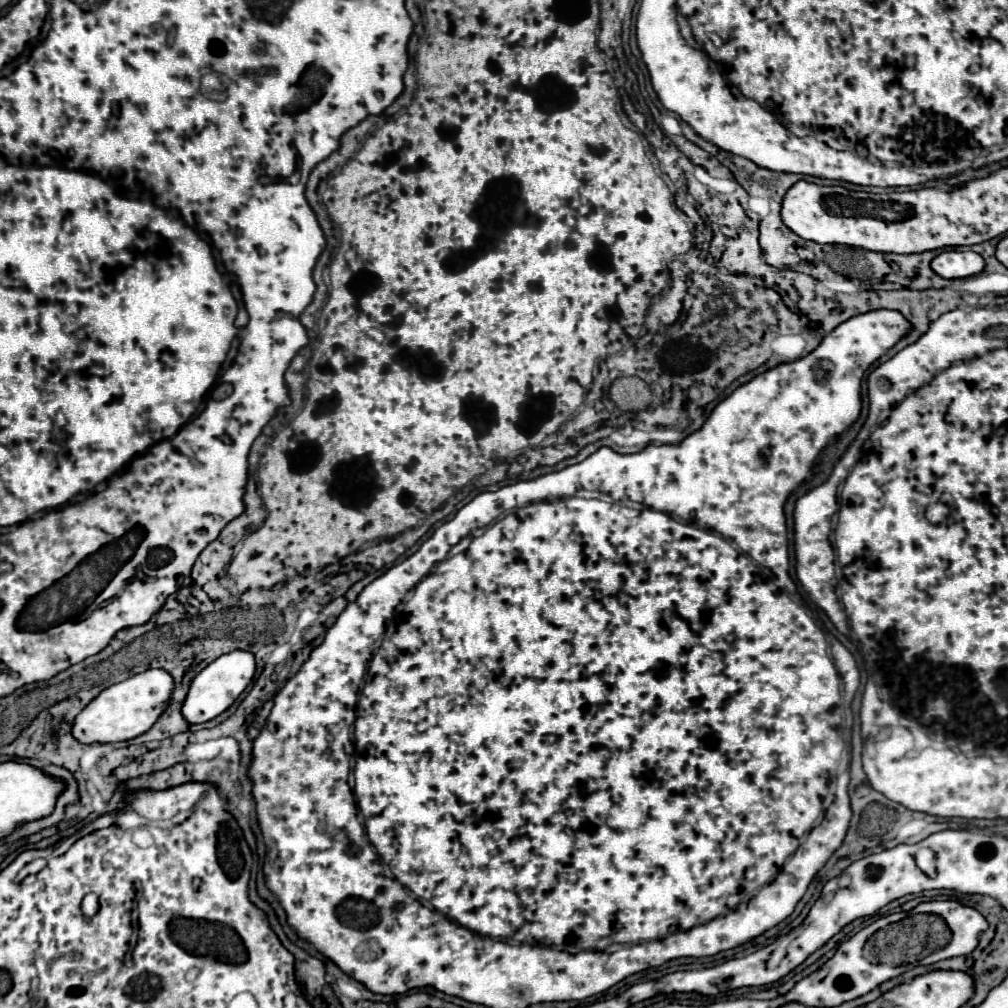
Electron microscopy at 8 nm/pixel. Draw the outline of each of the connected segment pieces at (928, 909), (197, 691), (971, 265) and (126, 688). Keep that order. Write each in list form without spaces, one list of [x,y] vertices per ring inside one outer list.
[[[931,900],[931,902],[921,902],[919,906],[915,906],[911,912],[919,914],[919,912],[925,912],[925,914],[939,914],[949,930],[951,930],[951,942],[937,950],[933,954],[929,954],[927,962],[919,965],[931,965],[939,960],[945,960],[945,958],[953,958],[953,956],[965,956],[969,952],[973,952],[979,944],[979,934],[983,930],[987,930],[987,920],[971,906],[963,906],[955,900],[945,900],[945,902],[939,902],[939,900]]]
[[[235,650],[235,652],[229,652],[229,654],[219,656],[217,660],[213,660],[205,670],[201,670],[193,678],[193,682],[189,686],[189,692],[187,692],[187,698],[183,702],[183,708],[181,708],[183,718],[189,724],[203,724],[203,722],[209,722],[209,720],[217,718],[249,686],[253,674],[255,674],[255,658],[253,658],[251,652]]]
[[[947,250],[947,252],[941,252],[937,258],[933,258],[931,268],[941,278],[967,278],[967,276],[981,274],[985,268],[985,262],[973,250],[967,250],[967,252]]]
[[[145,670],[119,684],[105,688],[97,698],[93,698],[75,718],[71,734],[81,744],[109,744],[131,740],[147,732],[159,714],[167,708],[167,698],[173,690],[173,678],[165,670]]]

